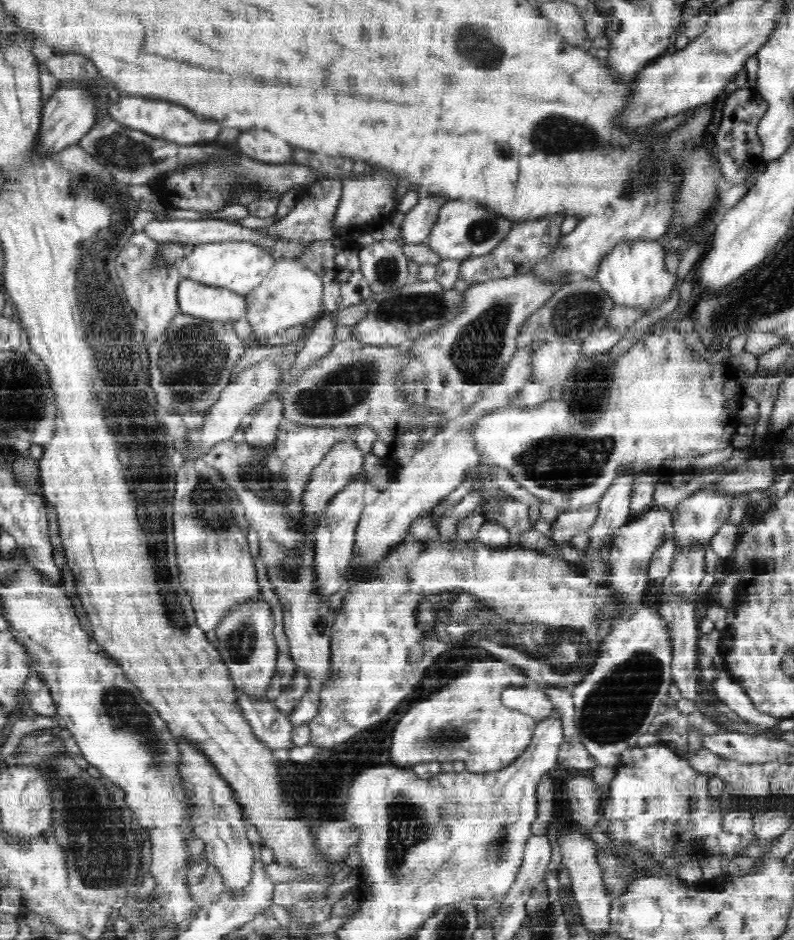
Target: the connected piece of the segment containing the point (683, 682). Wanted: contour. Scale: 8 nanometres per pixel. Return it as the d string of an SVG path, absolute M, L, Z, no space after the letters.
M672 598L670 602L666 602L660 608L660 616L664 623L668 625L668 635L670 635L670 643L672 643L672 662L671 671L673 674L674 686L680 689L682 697L690 701L698 701L698 678L699 668L697 659L698 640L701 638L699 623L696 622L695 604L684 598Z

